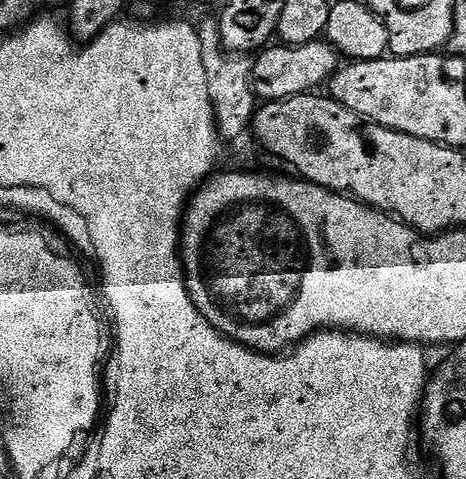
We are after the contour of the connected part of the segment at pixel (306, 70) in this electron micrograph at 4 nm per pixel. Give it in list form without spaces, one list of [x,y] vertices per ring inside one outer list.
[[[317,41],[297,47],[272,46],[265,46],[255,56],[252,65],[252,89],[257,100],[260,101],[286,100],[294,98],[295,95],[315,92],[327,84],[342,63],[337,49],[327,41]]]

